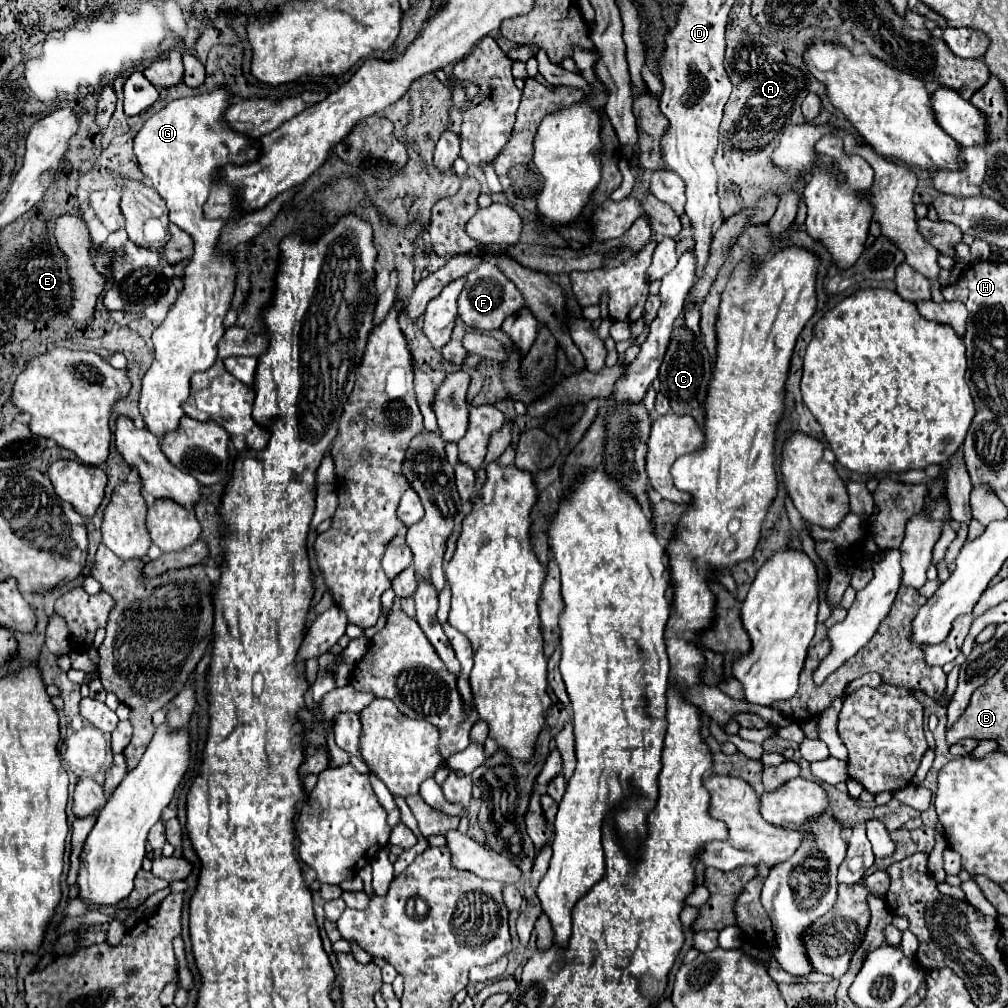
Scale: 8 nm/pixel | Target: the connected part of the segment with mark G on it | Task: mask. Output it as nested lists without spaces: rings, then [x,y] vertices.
[[[224,89],[176,99],[154,113],[134,139],[134,153],[148,185],[166,201],[170,221],[194,239],[194,255],[184,269],[184,287],[170,307],[166,321],[152,335],[154,361],[142,379],[140,415],[158,439],[178,429],[180,417],[184,415],[180,405],[188,399],[192,373],[214,365],[218,341],[224,335],[222,321],[234,293],[236,271],[232,259],[228,253],[216,255],[216,241],[226,221],[210,221],[202,213],[216,171],[226,163],[242,165],[244,161],[252,161],[258,151],[252,141],[220,129],[220,113],[228,107],[228,99],[230,93]]]

